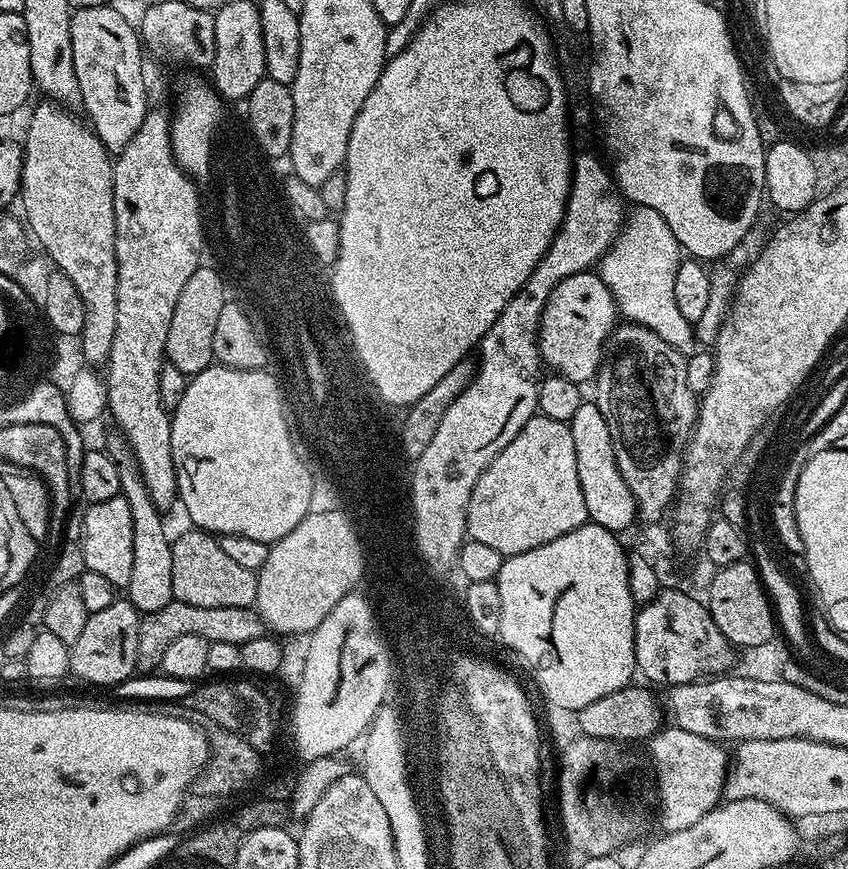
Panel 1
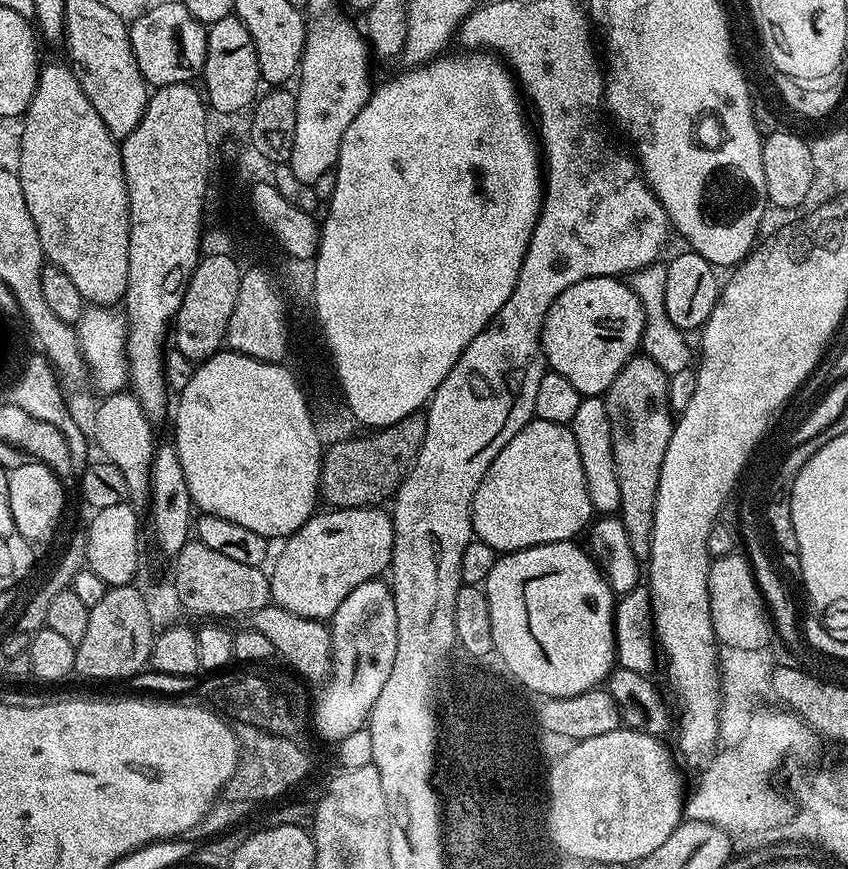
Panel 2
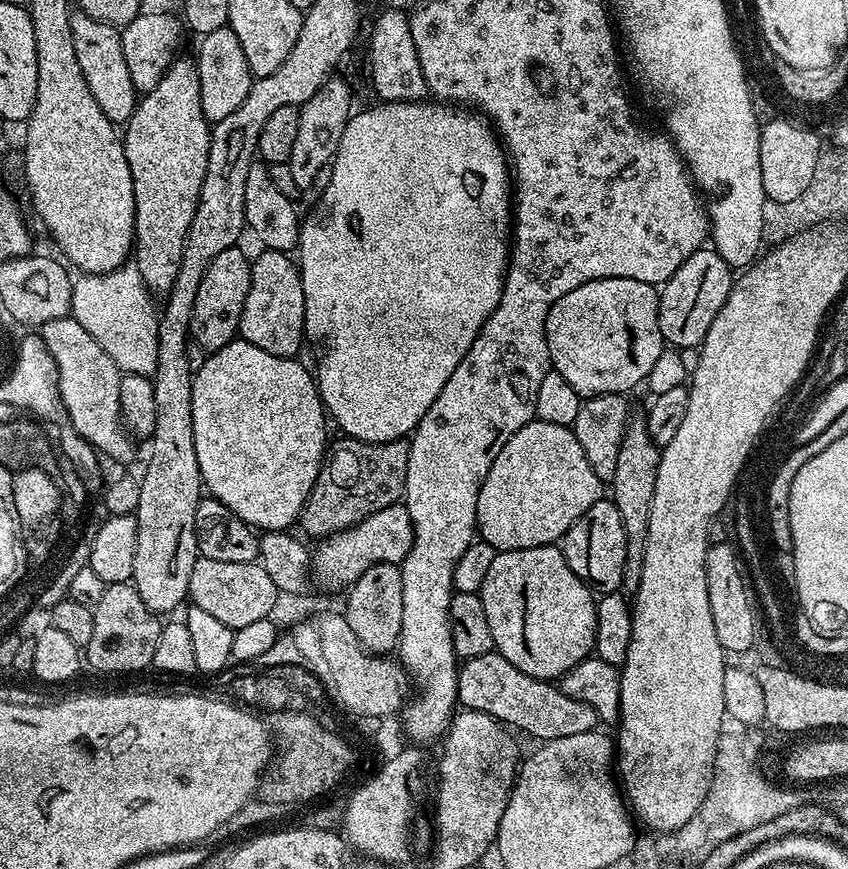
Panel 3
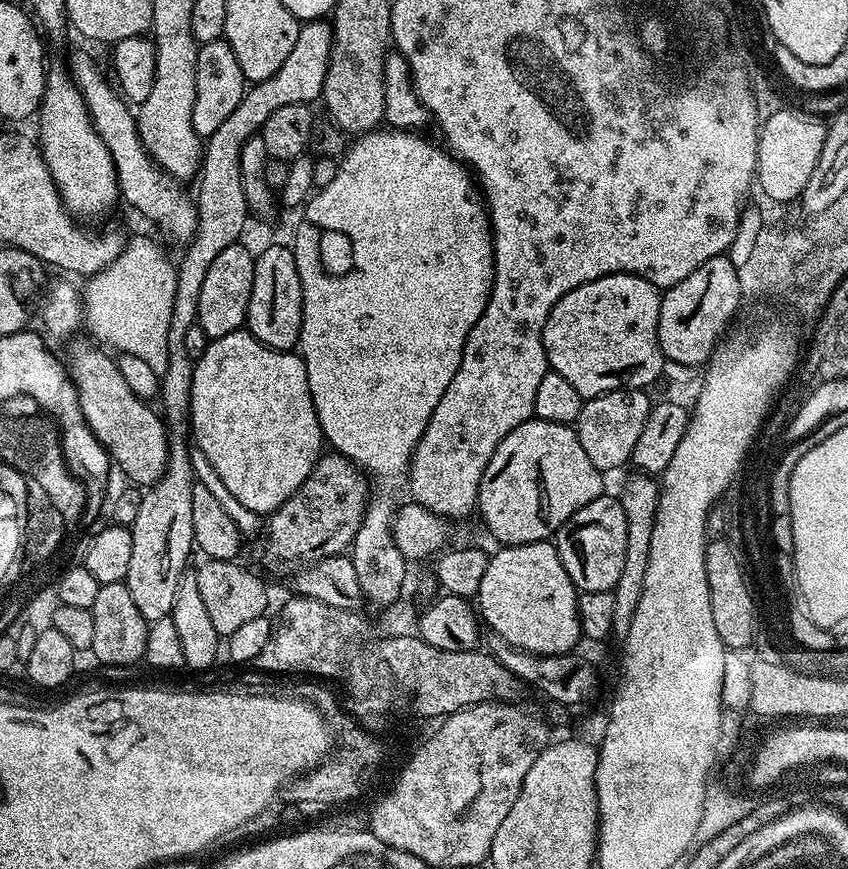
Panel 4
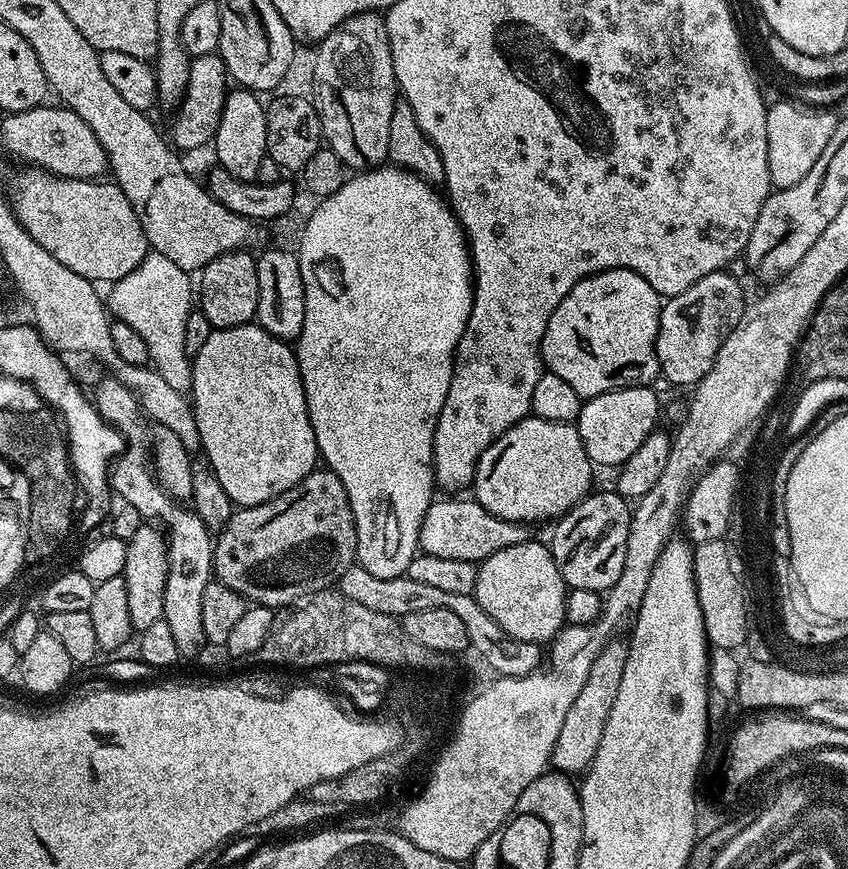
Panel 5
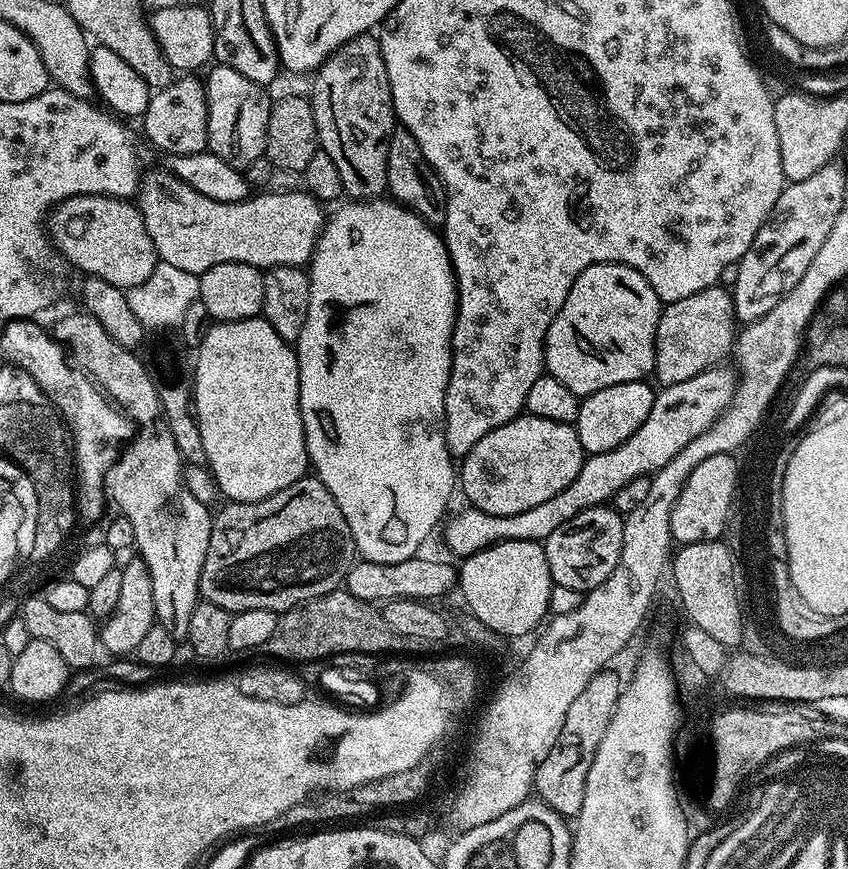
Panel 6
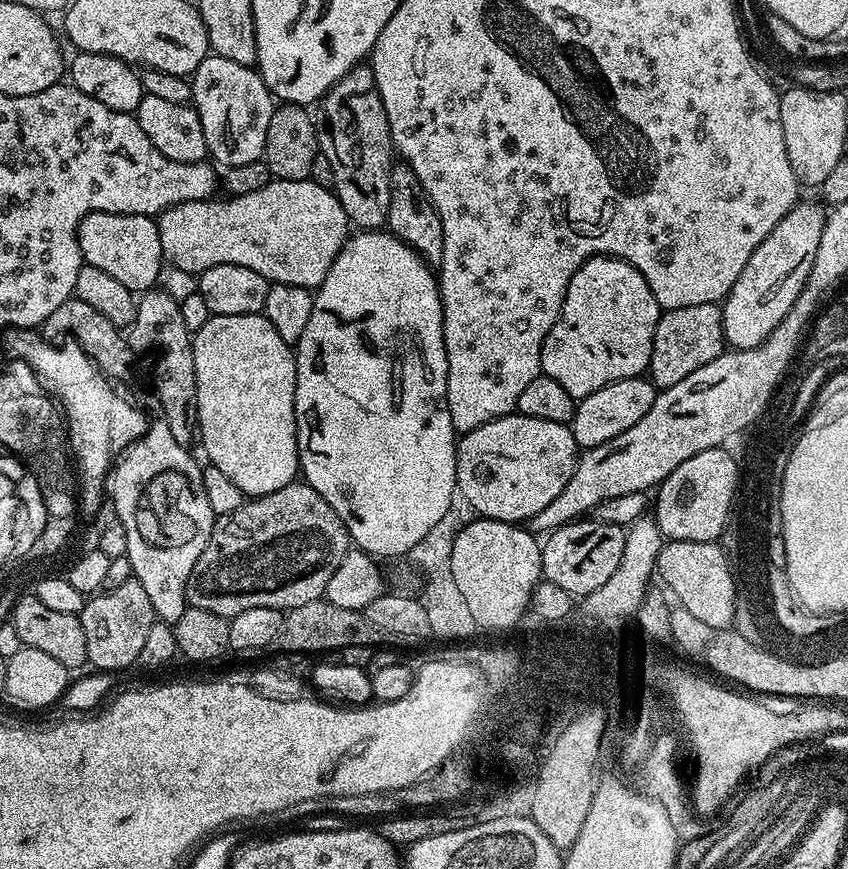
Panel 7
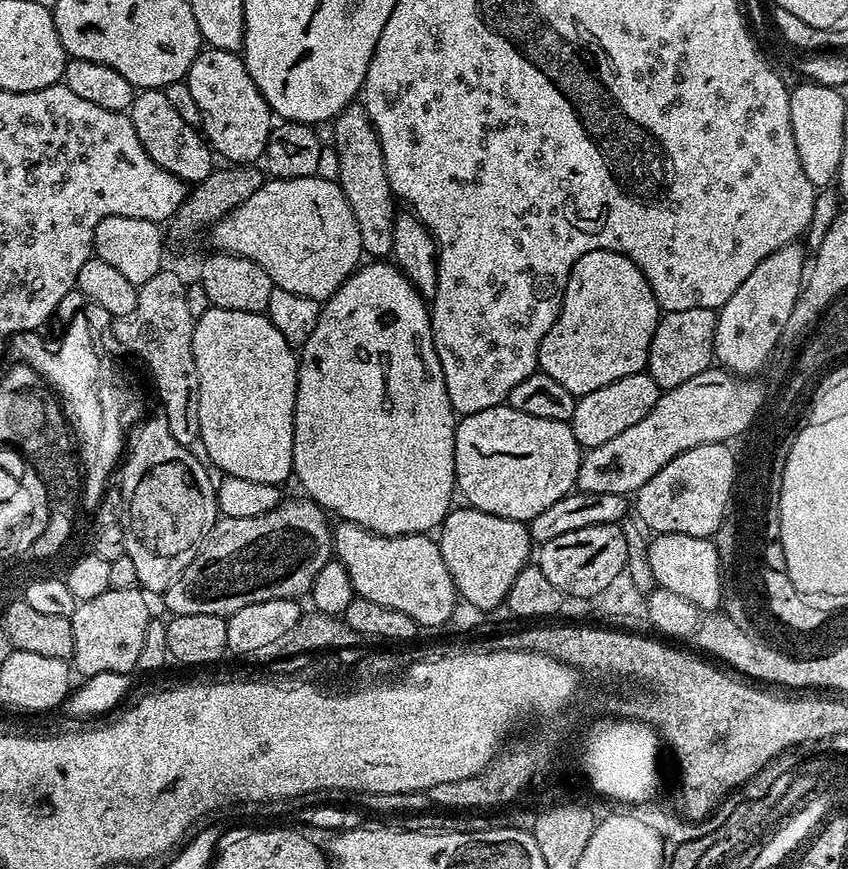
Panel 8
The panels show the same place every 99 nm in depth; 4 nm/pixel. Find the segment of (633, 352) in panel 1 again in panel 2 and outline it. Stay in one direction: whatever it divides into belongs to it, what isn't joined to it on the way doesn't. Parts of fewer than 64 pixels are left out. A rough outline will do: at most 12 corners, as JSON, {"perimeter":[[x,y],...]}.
{"perimeter":[[626,361],[602,397],[618,515],[649,559],[662,458],[674,431],[668,377]]}

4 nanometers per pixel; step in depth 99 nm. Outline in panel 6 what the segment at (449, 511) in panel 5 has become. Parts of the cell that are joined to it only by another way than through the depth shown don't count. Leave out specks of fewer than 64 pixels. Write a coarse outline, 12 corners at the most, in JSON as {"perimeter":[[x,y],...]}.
{"perimeter":[[714,367],[656,392],[622,446],[522,514],[465,506],[442,528],[463,558],[546,541],[582,510],[651,477],[727,410],[738,376]]}

